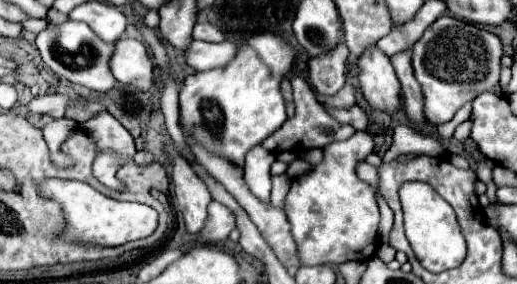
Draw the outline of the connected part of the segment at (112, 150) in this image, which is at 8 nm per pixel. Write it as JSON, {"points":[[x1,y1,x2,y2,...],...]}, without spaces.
{"points":[[101,111,91,117,83,129,87,129,87,135,91,135,97,145,93,175,103,185,119,189,121,181,115,177,115,173,123,163,133,161,137,153,131,133,127,133,127,129,109,111]]}

